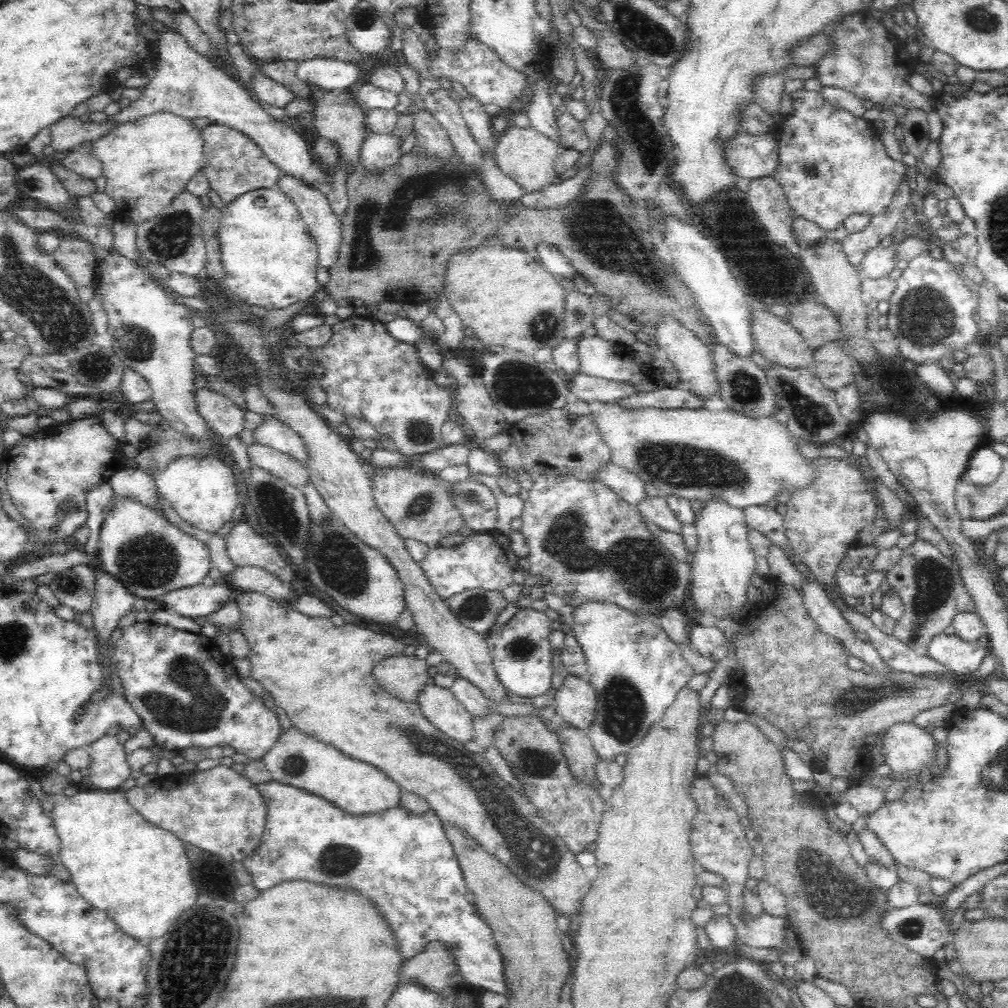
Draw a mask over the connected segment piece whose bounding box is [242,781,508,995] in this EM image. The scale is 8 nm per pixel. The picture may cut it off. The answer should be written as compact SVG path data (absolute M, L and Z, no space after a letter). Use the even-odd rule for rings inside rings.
M276 781L258 784L258 791L262 793L268 809L265 832L258 849L242 860L256 890L268 890L276 884L292 880L354 888L356 892L362 892L362 896L372 900L384 914L404 961L425 952L428 944L442 942L449 946L455 957L460 981L496 994L508 994L503 957L497 948L497 942L486 921L478 914L475 903L466 899L469 891L464 874L454 855L452 844L444 833L443 823L434 813L429 811L426 814L413 814L396 806L378 814L353 816L338 809L324 797ZM330 870L338 872L338 876L320 874Z

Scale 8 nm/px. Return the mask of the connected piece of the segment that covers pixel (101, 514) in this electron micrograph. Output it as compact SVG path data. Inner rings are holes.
M108 483L99 484L86 495L88 518L85 522L85 528L88 530L88 540L84 544L84 551L90 556L97 554L99 550L102 523L114 495L115 492Z

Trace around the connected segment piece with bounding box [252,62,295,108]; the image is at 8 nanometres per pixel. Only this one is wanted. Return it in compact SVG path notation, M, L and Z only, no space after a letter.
M254 62L252 69L252 86L258 102L266 102L270 106L285 108L295 98L294 94L286 86L270 79L264 71Z

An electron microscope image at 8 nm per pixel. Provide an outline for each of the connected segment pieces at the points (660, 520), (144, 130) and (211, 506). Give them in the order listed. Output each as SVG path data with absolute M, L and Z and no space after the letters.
M646 496L644 500L639 501L637 507L645 523L655 524L666 532L681 534L684 524L670 510L665 496Z
M155 112L127 123L90 141L90 147L100 160L102 175L106 176L105 192L116 202L112 219L142 224L184 192L196 172L205 170L204 139L190 119L174 113Z
M218 454L178 457L167 465L166 470L154 472L151 478L154 480L157 492L172 506L184 522L204 532L218 533L225 524L235 521L240 511L238 501L238 482L234 478L234 472L222 460Z

